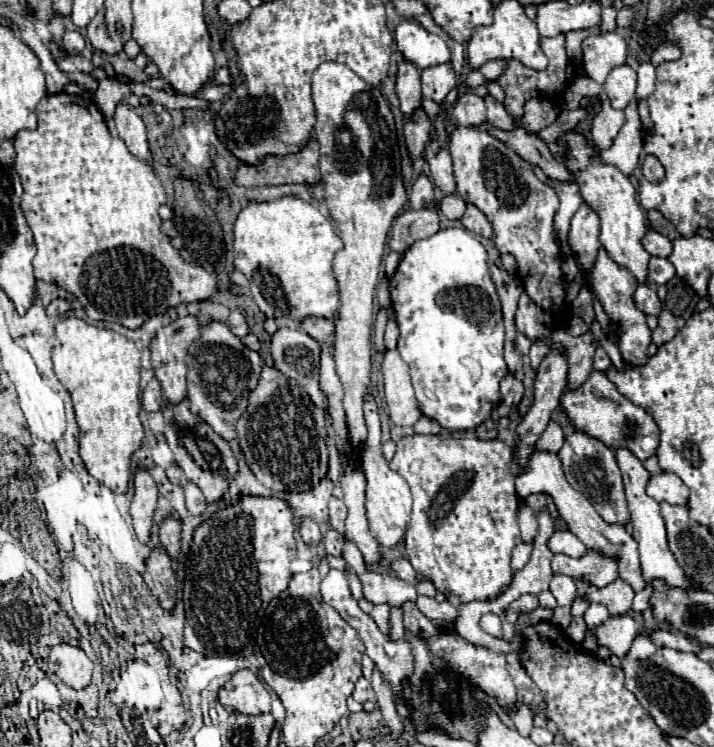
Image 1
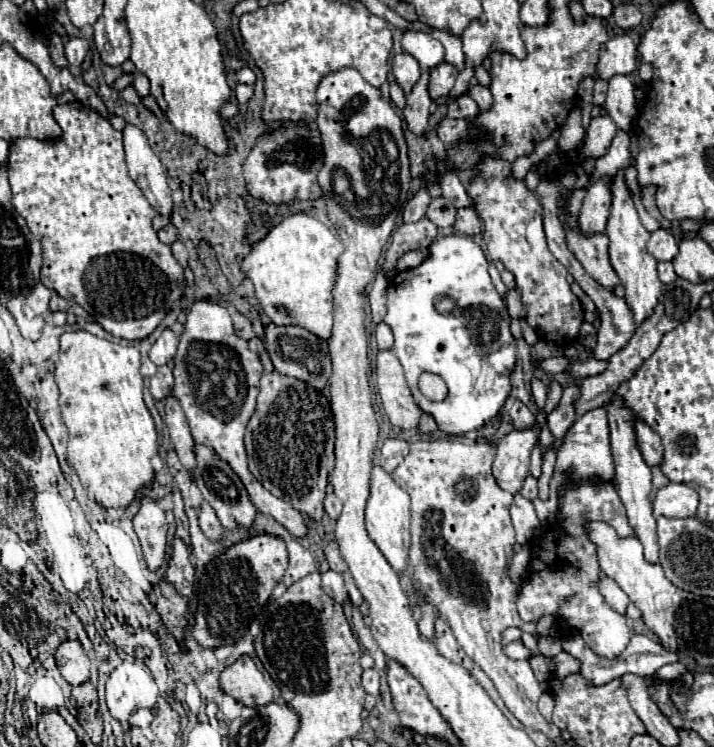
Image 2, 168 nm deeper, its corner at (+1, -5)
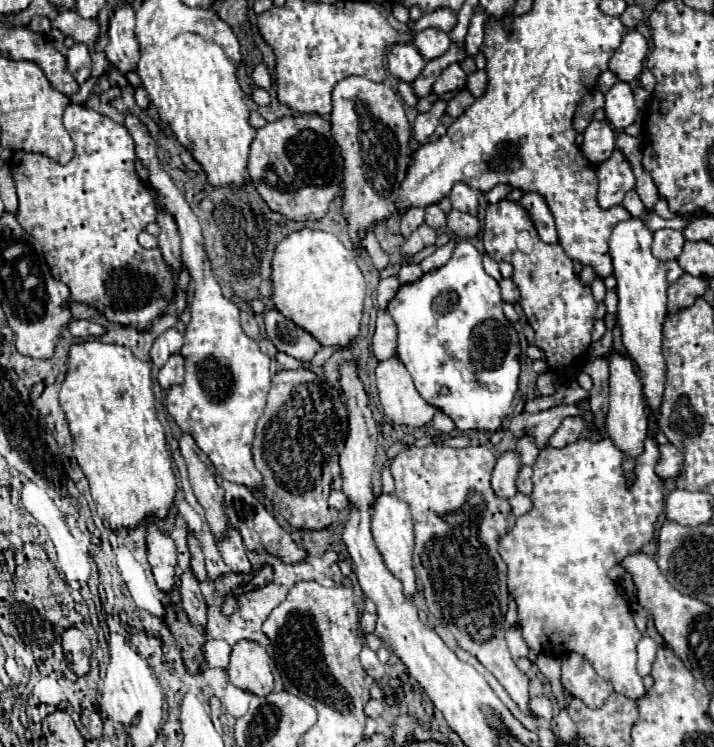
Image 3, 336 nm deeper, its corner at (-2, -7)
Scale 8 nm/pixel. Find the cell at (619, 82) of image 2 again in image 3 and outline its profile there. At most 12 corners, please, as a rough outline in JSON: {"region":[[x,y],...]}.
{"region":[[618,81],[606,93],[606,119],[624,129],[638,117],[632,87]]}

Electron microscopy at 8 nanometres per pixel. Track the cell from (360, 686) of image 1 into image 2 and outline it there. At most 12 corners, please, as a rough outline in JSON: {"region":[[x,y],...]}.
{"region":[[363,671],[363,689],[379,695],[379,671]]}

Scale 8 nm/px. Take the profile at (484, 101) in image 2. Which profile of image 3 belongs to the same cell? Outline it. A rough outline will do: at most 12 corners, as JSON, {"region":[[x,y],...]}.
{"region":[[486,73],[468,75],[468,91],[482,97],[488,85]]}

